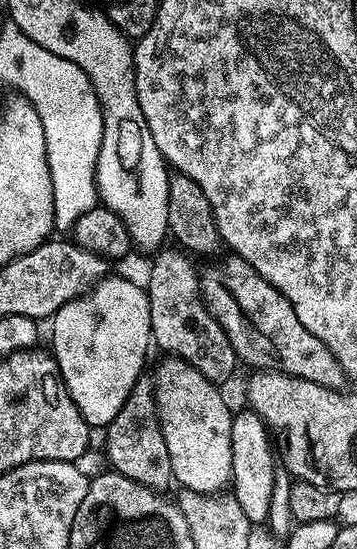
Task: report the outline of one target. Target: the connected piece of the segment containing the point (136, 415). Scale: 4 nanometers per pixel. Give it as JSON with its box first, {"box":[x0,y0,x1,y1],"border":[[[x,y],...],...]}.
{"box":[104,375,171,491],"border":[[[143,375],[136,379],[128,399],[124,399],[124,407],[116,411],[116,419],[112,419],[112,423],[105,426],[104,433],[106,457],[110,460],[109,468],[113,472],[155,491],[165,490],[165,485],[171,484],[168,448],[164,435],[161,434],[153,376]]]}

